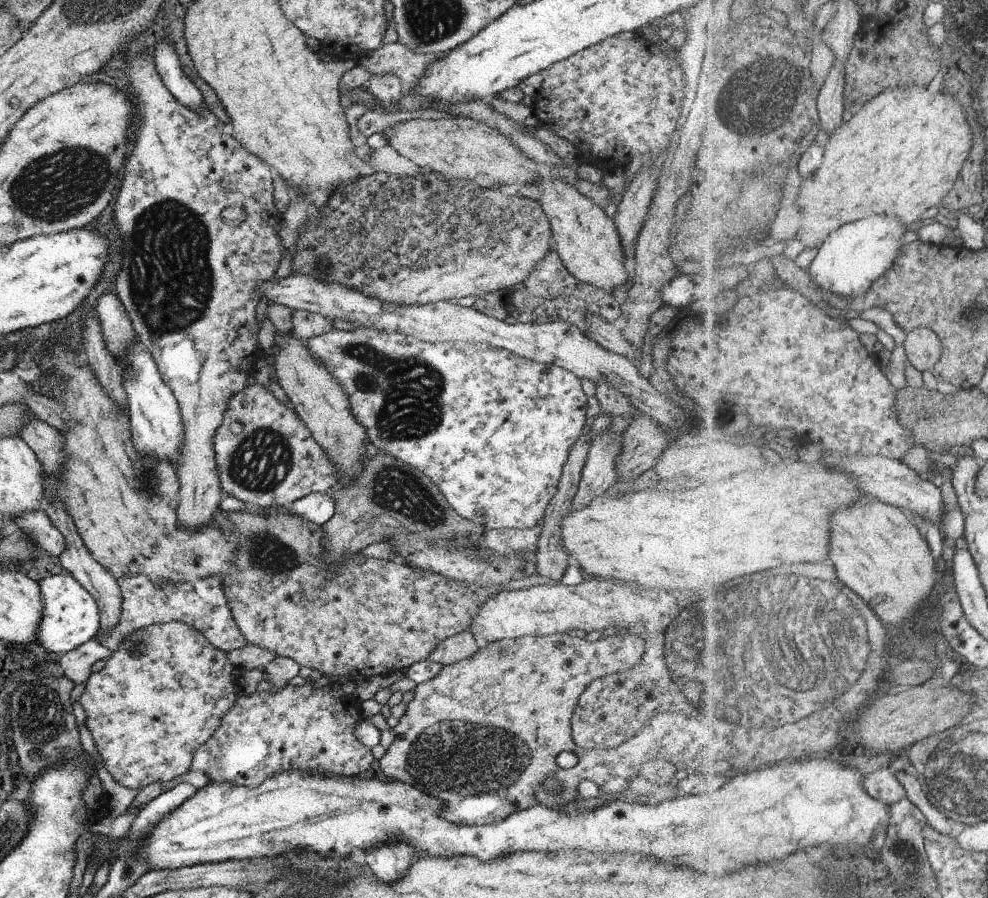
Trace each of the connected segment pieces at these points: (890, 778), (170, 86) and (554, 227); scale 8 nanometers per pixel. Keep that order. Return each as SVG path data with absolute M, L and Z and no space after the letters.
M881 768L867 774L865 782L873 798L885 801L889 805L905 797L905 790L891 768Z
M157 42L154 45L152 60L161 82L165 85L171 96L185 108L193 112L205 108L199 90L187 80L179 66L177 55L173 46L167 42Z
M538 180L534 185L537 186L541 194L540 198L535 201L540 204L550 224L553 249L556 251L563 266L567 269L567 272L579 282L588 284L596 289L604 290L609 294L625 285L629 280L627 256L622 251L616 226L610 218L605 216L603 208L598 207L591 199L581 195L575 187L563 184L558 180Z

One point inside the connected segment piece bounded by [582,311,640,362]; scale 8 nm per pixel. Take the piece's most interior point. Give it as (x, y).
(603, 333)

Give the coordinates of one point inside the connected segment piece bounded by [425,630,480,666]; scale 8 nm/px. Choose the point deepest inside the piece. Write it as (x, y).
(453, 649)

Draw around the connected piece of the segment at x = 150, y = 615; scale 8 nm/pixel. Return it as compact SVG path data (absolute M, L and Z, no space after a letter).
M143 575L123 576L116 580L120 590L120 615L118 623L105 633L97 632L95 640L113 652L127 635L140 628L157 623L181 621L190 627L195 627L211 646L222 650L224 653L240 649L245 642L241 631L237 628L230 613L224 592L221 592L219 580L215 576L201 578L195 582L157 583Z

